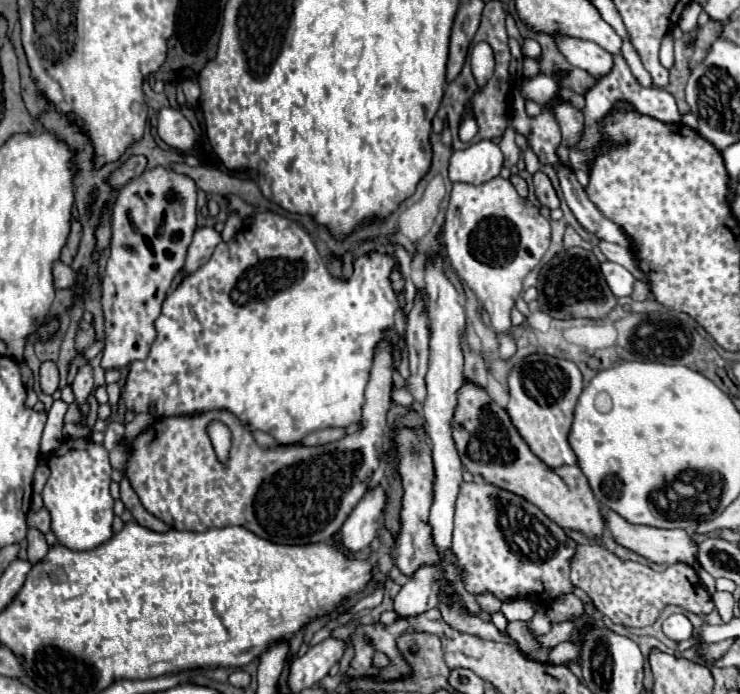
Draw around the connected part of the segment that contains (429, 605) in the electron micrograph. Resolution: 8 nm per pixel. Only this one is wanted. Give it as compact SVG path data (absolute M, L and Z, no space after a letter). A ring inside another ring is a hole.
M441 563L441 567L423 567L401 587L395 597L395 611L399 613L399 617L411 617L437 607L439 573L443 571L443 567L445 563Z

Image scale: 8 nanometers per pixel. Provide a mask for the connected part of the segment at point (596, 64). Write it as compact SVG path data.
M555 37L557 47L565 55L565 59L579 69L589 71L593 77L603 77L611 73L613 67L613 55L601 49L593 41L581 41L581 39L571 39L571 37Z

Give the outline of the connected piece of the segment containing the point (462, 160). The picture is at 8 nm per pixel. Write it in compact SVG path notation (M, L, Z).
M479 141L457 153L459 161L451 161L449 179L453 183L465 181L481 185L499 175L503 167L503 153L493 141Z

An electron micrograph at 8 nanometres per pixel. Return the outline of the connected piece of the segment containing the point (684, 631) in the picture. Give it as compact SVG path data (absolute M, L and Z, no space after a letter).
M683 613L671 615L669 619L663 621L663 633L673 641L685 641L691 637L693 625L689 623L689 619Z

